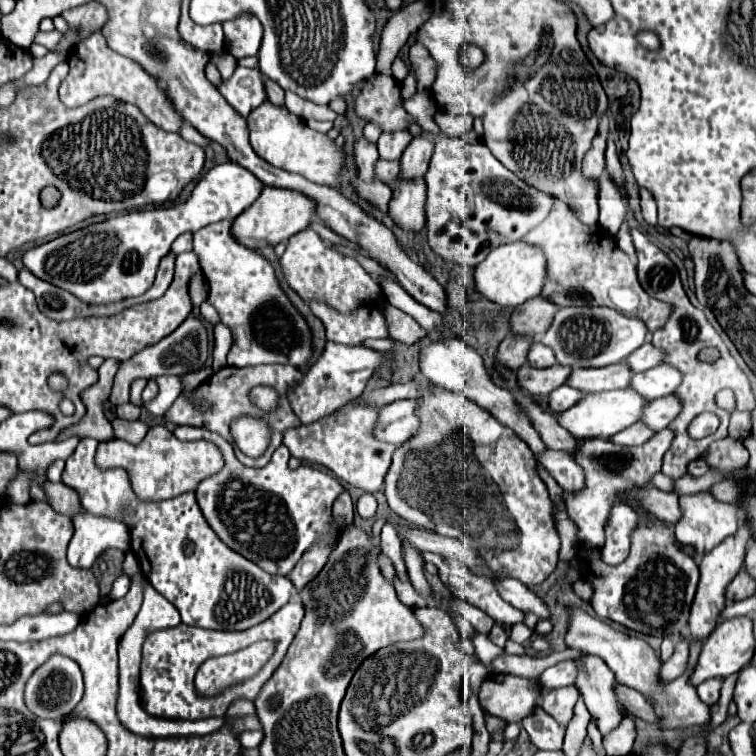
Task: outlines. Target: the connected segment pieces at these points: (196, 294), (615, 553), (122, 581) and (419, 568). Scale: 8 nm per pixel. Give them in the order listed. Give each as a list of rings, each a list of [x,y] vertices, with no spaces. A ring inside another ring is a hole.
[[[197,273],[193,279],[191,279],[191,285],[189,285],[189,295],[191,295],[191,301],[193,305],[201,305],[201,301],[205,299],[205,277],[201,273]]]
[[[617,507],[611,511],[609,523],[607,523],[607,541],[601,553],[601,559],[607,565],[619,565],[629,555],[629,535],[635,529],[639,517],[629,507]]]
[[[119,575],[115,579],[115,583],[113,583],[113,589],[111,589],[109,597],[111,599],[121,599],[121,597],[127,595],[127,591],[129,591],[129,577],[127,575]]]
[[[403,540],[403,544],[405,546],[405,563],[407,563],[407,571],[409,571],[413,587],[421,593],[431,593],[429,585],[423,583],[423,559],[421,559],[419,551],[413,549],[413,545],[406,540]]]

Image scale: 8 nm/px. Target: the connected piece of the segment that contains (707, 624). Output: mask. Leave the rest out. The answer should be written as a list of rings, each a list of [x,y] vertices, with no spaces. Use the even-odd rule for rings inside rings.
[[[741,525],[739,533],[735,533],[735,537],[727,537],[727,541],[723,541],[723,545],[717,545],[711,553],[707,553],[707,557],[703,557],[703,561],[699,563],[701,569],[701,579],[699,579],[699,587],[697,587],[697,595],[695,601],[691,605],[691,615],[689,615],[689,633],[693,639],[705,641],[711,631],[717,627],[719,619],[721,619],[721,611],[725,609],[725,589],[731,583],[731,579],[739,573],[741,565],[743,565],[743,557],[745,557],[745,545],[749,541],[749,533],[747,527]]]

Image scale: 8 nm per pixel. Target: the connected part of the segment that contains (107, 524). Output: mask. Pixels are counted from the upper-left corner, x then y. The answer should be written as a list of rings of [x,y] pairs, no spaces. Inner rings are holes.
[[[89,511],[73,513],[75,533],[67,549],[67,561],[73,567],[89,569],[101,553],[109,547],[127,549],[129,547],[129,531],[119,519],[107,515],[93,515]]]

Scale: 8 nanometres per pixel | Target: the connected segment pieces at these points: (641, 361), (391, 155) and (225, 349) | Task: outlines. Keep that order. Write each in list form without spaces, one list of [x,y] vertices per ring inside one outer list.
[[[645,343],[635,353],[631,353],[631,357],[627,357],[625,363],[631,365],[631,369],[635,373],[641,373],[645,369],[651,369],[651,367],[661,365],[665,361],[665,357],[667,357],[667,351],[665,349],[659,349],[653,343]]]
[[[407,129],[403,131],[393,131],[393,133],[381,133],[377,141],[377,149],[381,159],[399,159],[407,143],[411,141],[411,133]]]
[[[223,323],[215,325],[215,351],[213,351],[213,371],[219,371],[227,365],[225,357],[231,349],[233,337],[231,337],[231,329]]]

